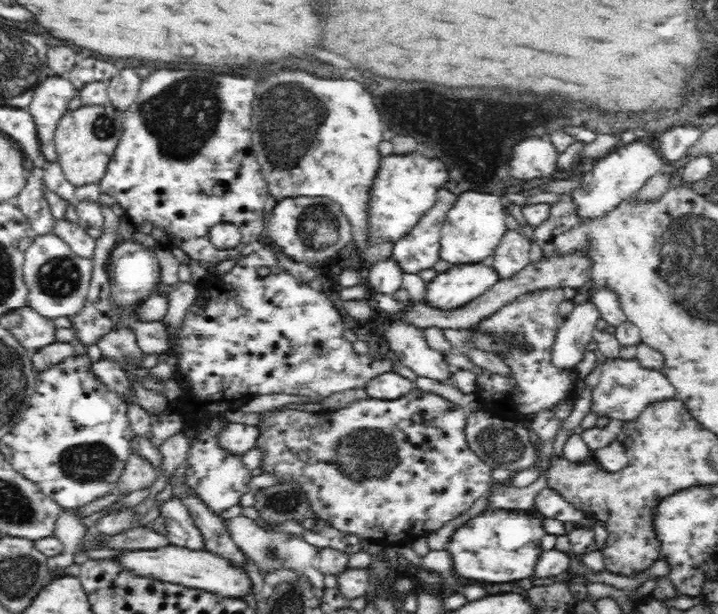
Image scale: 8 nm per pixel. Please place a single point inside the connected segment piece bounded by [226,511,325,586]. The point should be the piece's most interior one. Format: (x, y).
(268, 549)

